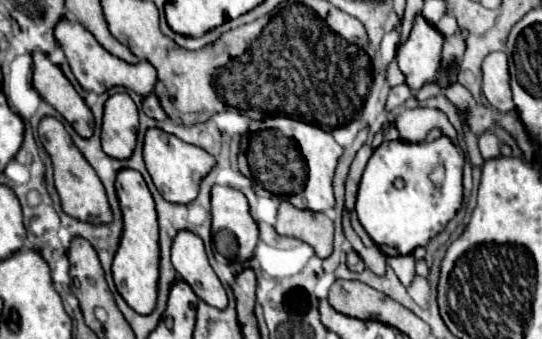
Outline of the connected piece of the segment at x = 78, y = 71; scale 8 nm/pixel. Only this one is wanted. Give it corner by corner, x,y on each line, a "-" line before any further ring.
70,18
58,20
58,24
54,28
54,36
56,36
60,48
64,50
66,60
68,60
78,84
84,90
102,94
112,86
124,86
124,88
130,88
130,90
138,92
140,96
148,96
152,92
152,88
156,84
156,72
154,72
154,66
150,62
140,60
138,64
128,64
128,62
112,56
110,52
106,52
98,44
98,40
82,24
78,24
76,20
70,20

